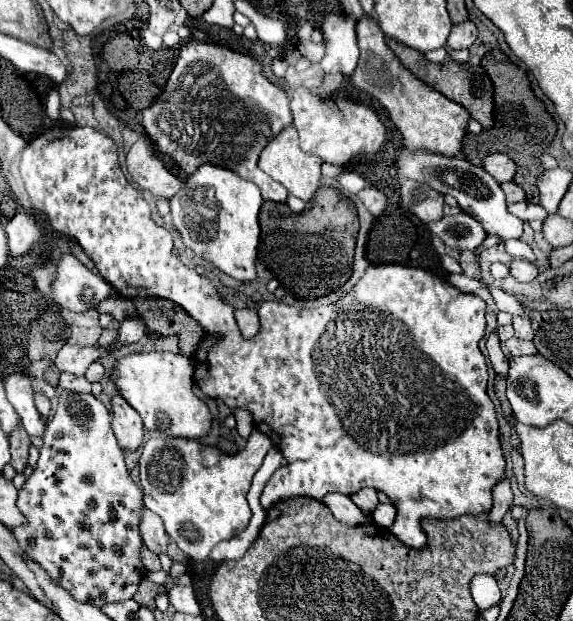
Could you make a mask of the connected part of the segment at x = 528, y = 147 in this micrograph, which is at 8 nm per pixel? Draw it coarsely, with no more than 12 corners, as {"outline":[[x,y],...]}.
{"outline":[[501,49],[481,65],[495,85],[495,127],[467,133],[463,155],[519,165],[513,181],[539,201],[539,157],[557,123],[527,73]]}

